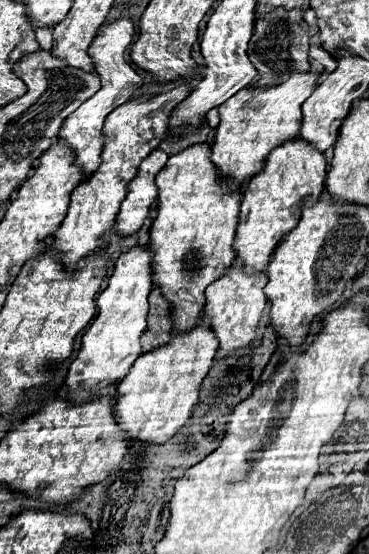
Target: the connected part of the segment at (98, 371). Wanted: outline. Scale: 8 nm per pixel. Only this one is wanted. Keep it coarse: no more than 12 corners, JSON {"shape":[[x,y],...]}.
{"shape":[[150,244],[116,260],[66,388],[88,400],[142,354]]}

